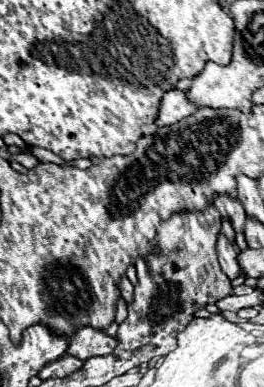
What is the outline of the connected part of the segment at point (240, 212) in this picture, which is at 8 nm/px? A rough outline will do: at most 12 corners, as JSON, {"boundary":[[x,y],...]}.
{"boundary":[[215,196],[215,208],[243,232],[247,214],[239,200]]}

